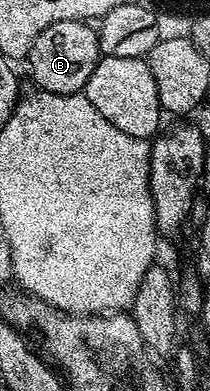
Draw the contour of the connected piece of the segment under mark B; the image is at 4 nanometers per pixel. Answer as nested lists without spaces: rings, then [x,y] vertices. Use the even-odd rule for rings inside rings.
[[[84,20],[52,22],[36,38],[30,47],[28,65],[39,89],[52,96],[72,96],[85,89],[92,70],[96,70],[100,59],[98,34],[85,25]]]

